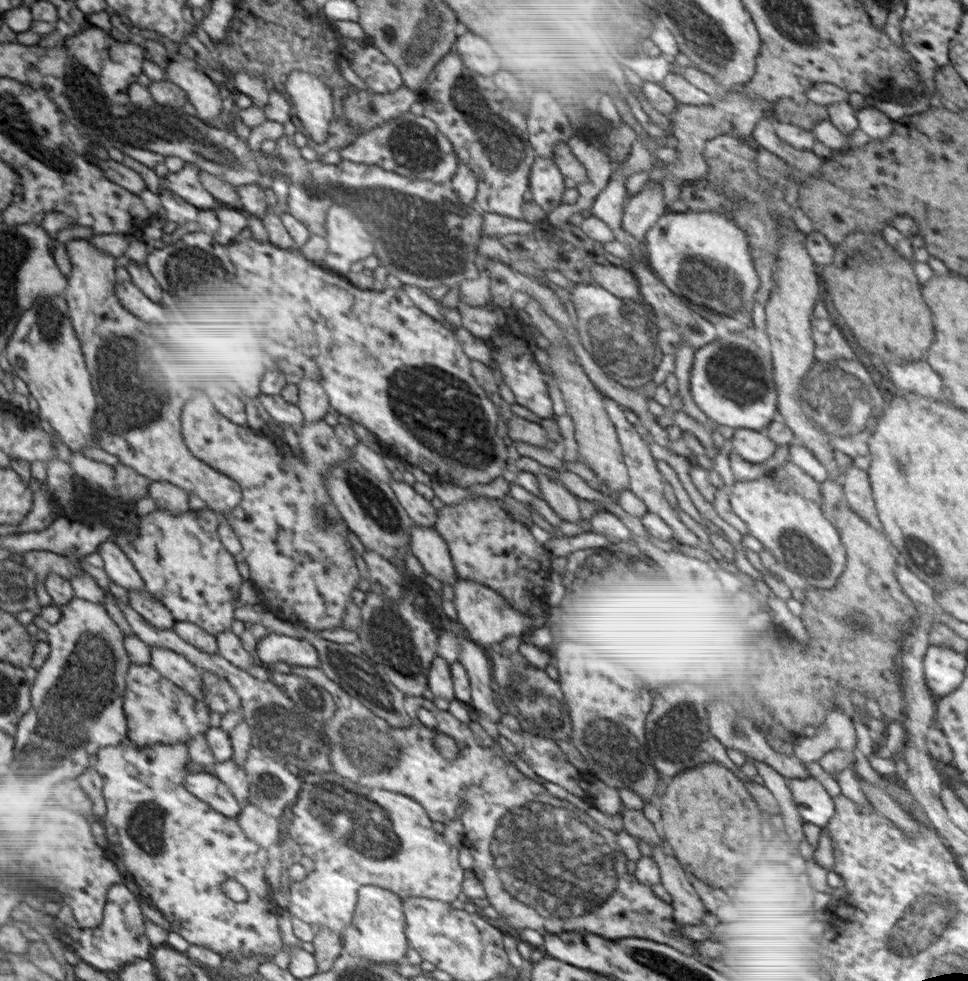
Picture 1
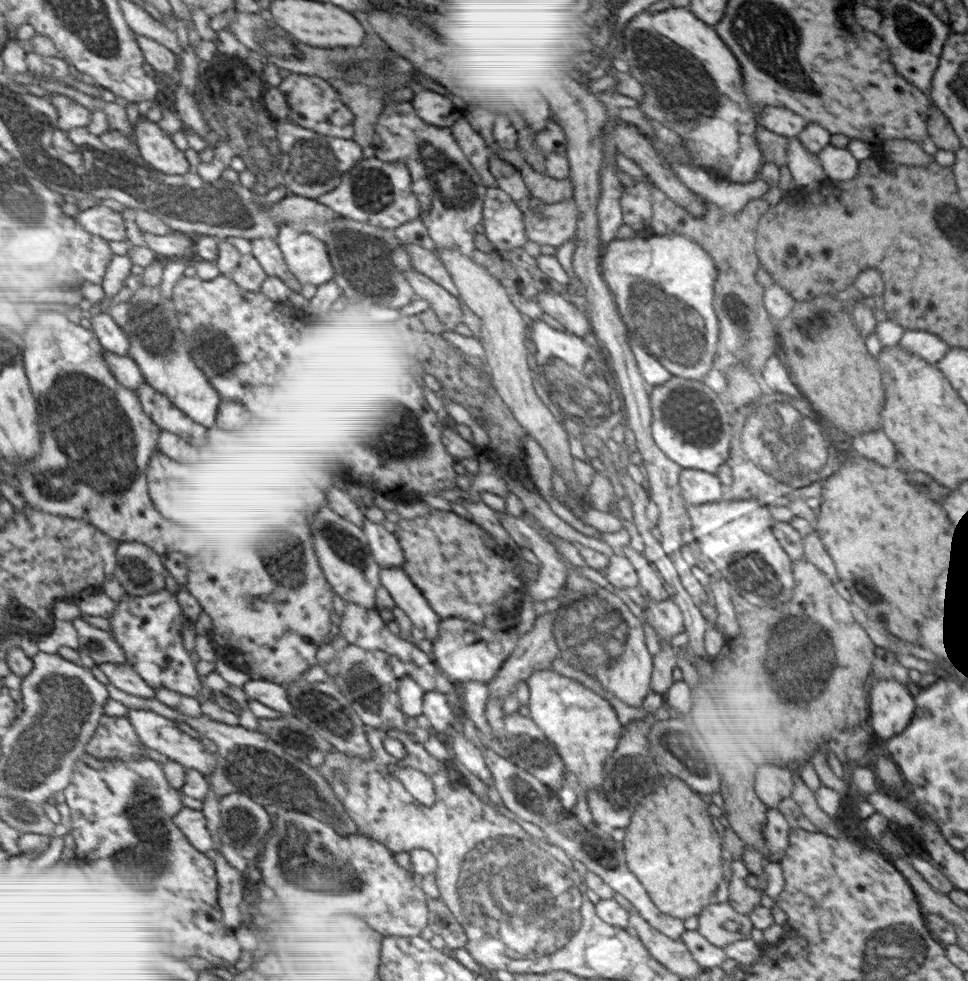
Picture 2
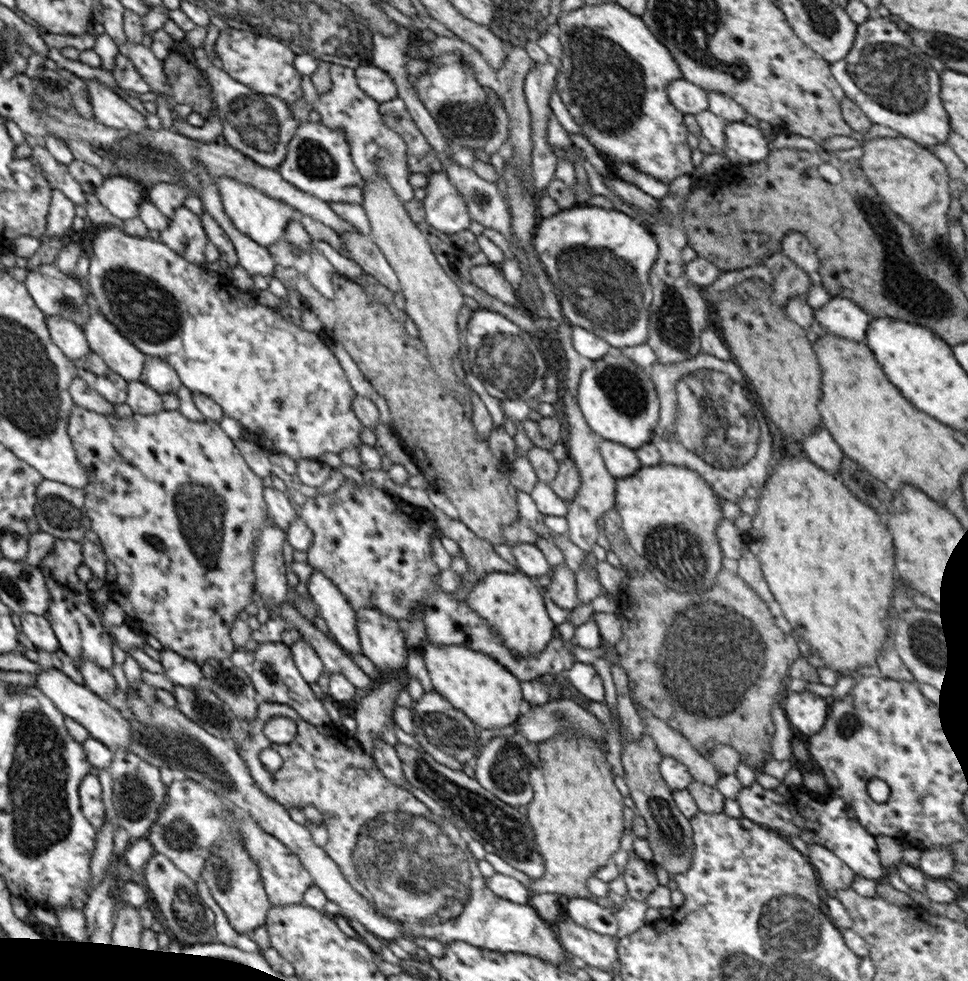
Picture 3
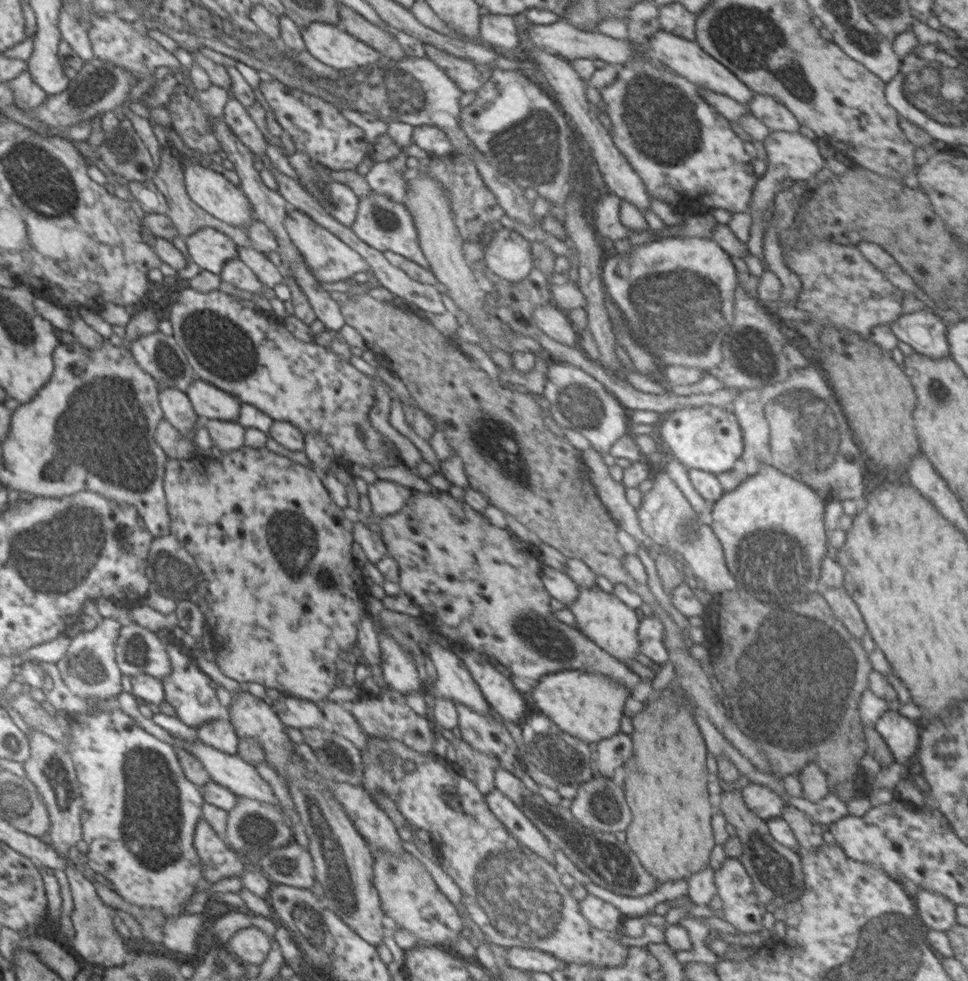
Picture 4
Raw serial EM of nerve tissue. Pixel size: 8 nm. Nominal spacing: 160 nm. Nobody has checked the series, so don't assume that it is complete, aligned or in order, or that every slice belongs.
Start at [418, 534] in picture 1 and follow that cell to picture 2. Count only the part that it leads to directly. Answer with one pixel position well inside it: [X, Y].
[406, 595]

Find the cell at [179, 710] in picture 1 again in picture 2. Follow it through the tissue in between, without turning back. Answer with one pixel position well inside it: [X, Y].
[114, 742]

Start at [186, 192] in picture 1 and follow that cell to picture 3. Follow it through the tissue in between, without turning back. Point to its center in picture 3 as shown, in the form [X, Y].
[121, 196]

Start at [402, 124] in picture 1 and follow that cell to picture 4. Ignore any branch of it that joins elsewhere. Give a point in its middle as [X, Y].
[387, 226]

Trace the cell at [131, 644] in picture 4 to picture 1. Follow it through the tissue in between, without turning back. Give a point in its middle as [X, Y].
[116, 563]

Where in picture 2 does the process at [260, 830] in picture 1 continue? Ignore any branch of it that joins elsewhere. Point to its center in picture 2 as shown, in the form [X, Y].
[232, 893]

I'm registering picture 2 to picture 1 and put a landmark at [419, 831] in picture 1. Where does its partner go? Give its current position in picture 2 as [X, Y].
[388, 869]

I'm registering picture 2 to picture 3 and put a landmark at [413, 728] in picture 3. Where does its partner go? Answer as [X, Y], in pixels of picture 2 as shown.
[519, 755]

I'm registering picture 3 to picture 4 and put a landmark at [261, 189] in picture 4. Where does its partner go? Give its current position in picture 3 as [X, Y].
[193, 133]

